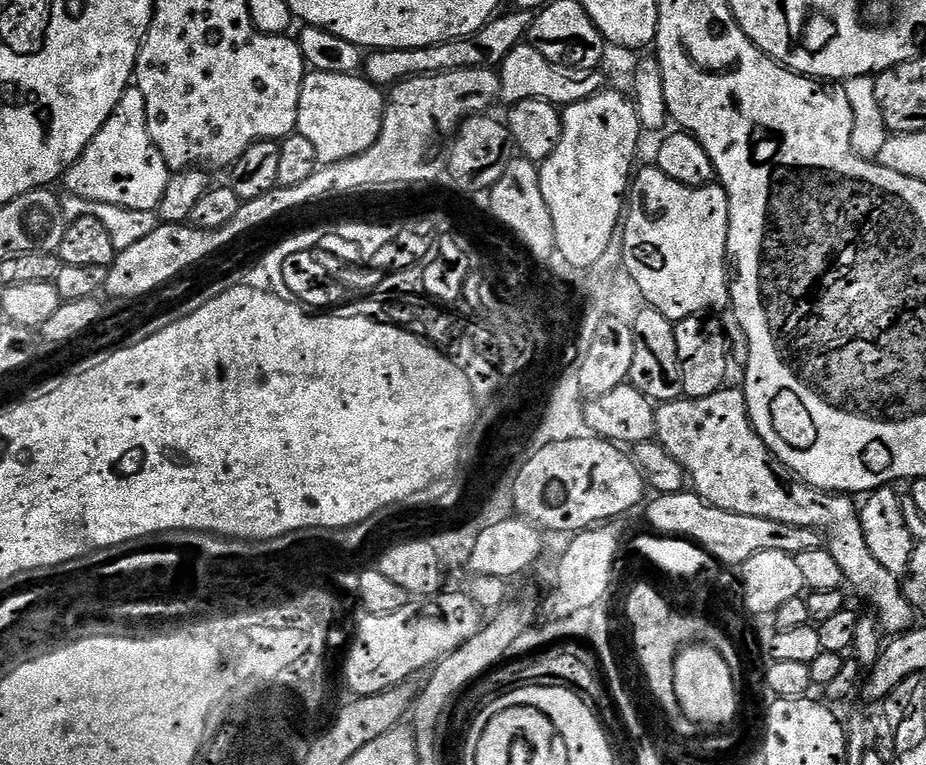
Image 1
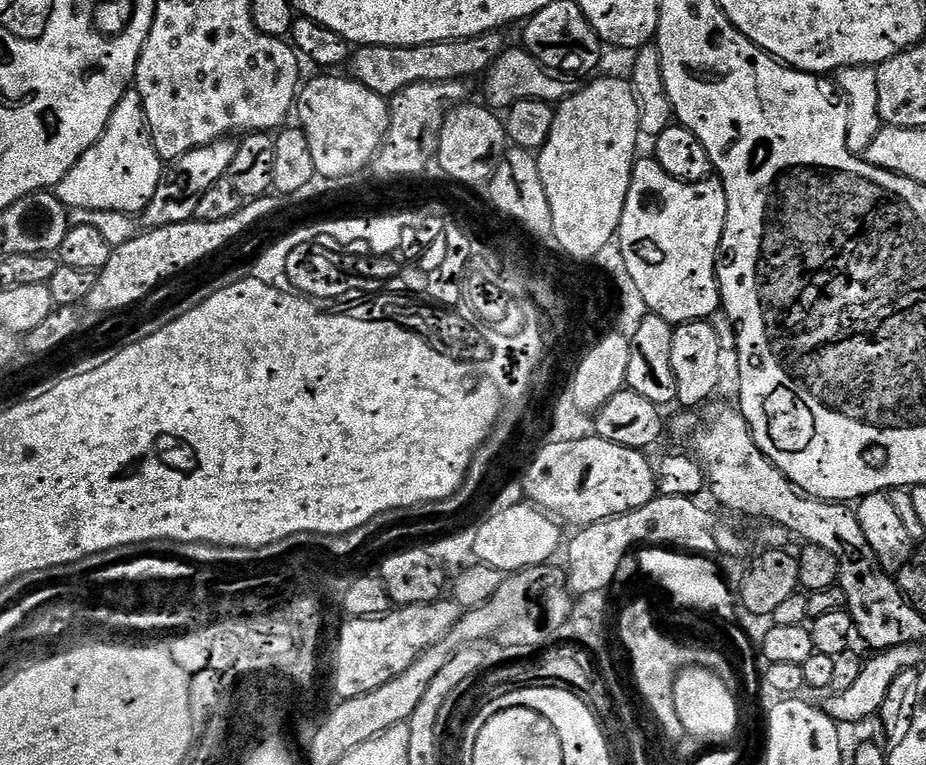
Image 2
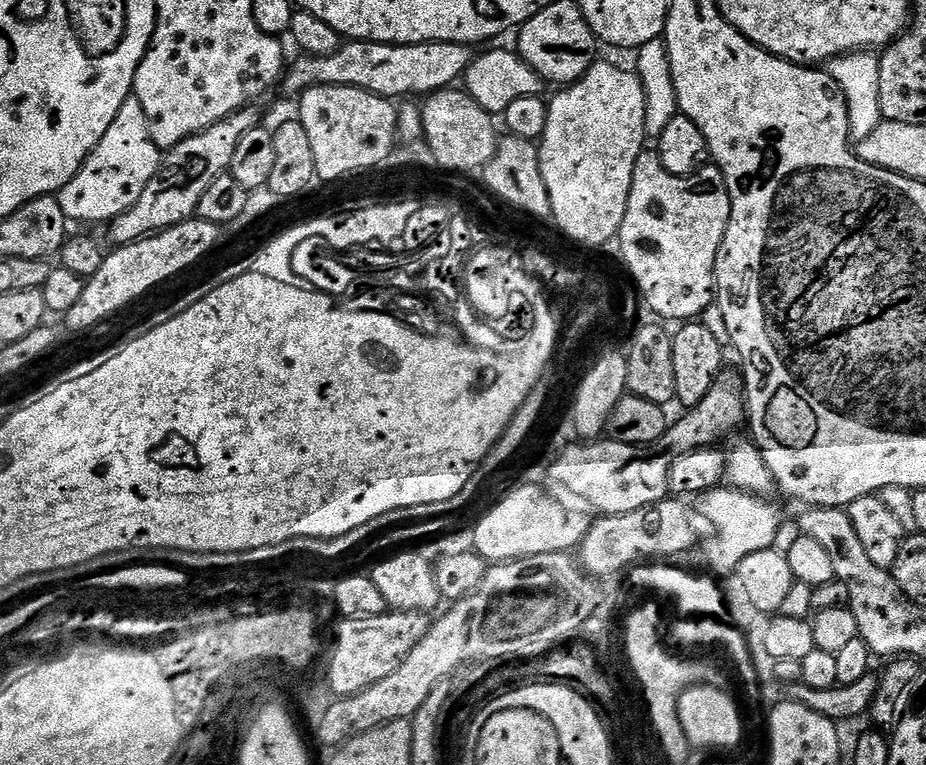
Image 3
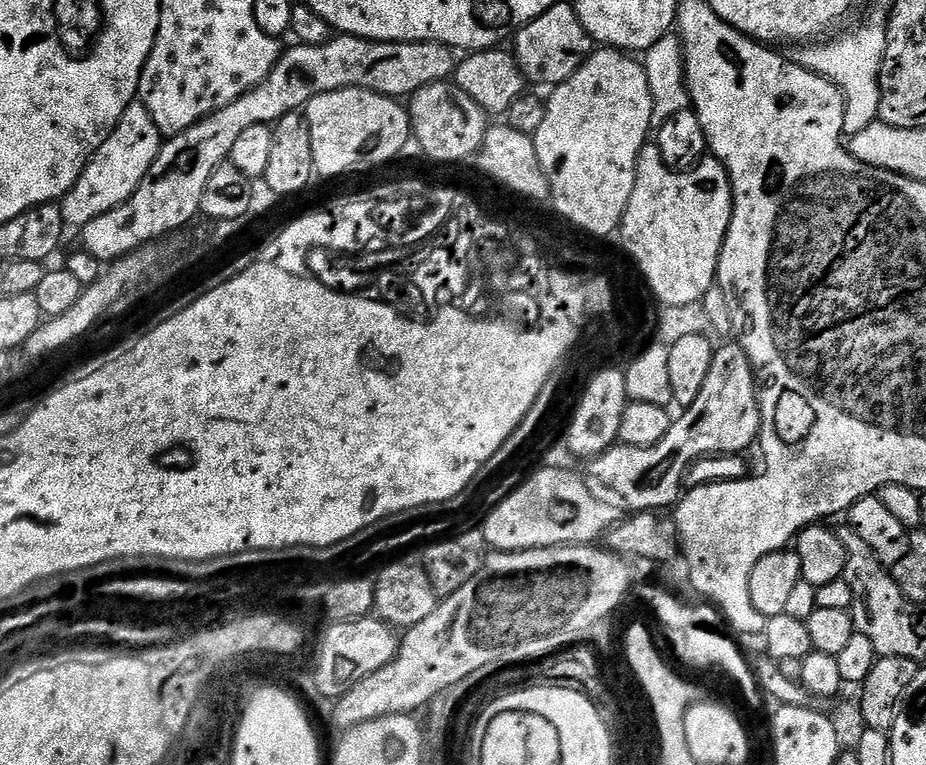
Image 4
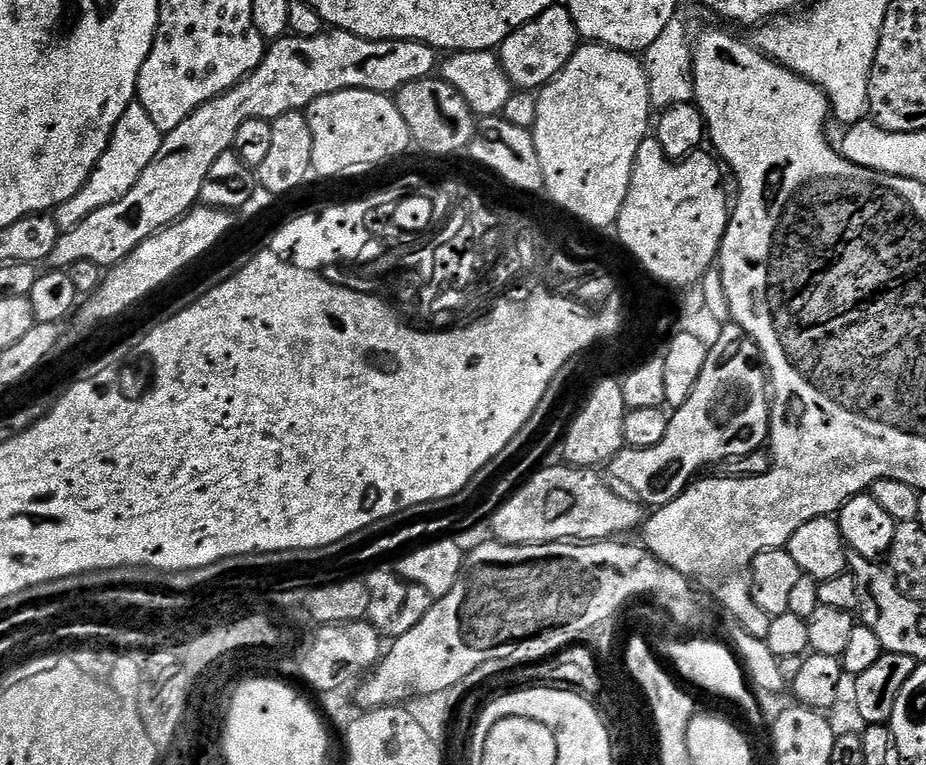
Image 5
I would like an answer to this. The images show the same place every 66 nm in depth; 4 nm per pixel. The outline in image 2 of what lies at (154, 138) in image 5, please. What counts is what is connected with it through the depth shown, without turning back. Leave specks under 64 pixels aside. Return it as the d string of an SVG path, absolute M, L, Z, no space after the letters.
M130 90L122 102L114 106L114 114L110 114L110 122L102 138L98 138L98 142L94 142L78 162L74 162L70 174L56 184L54 191L65 208L71 210L68 213L69 225L99 230L102 238L116 249L136 237L138 224L136 227L128 216L135 212L136 215L143 213L144 207L154 198L154 190L158 190L165 171L165 161L160 159L158 150L154 150L154 142L148 132L142 98Z

